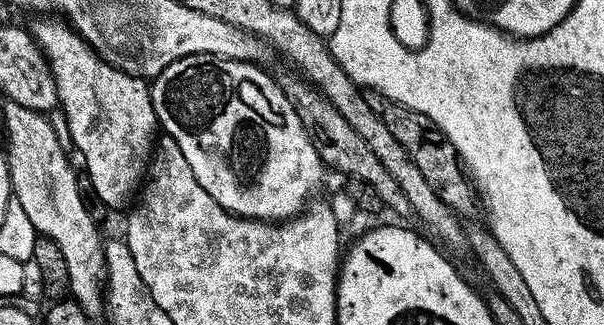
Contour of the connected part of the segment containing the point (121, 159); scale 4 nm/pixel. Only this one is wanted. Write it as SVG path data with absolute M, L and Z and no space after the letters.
M61 18L39 19L42 20L32 27L32 34L50 63L50 72L54 74L60 111L66 114L70 139L75 149L86 158L89 190L104 201L107 209L125 208L143 182L160 131L147 80L107 63Z

